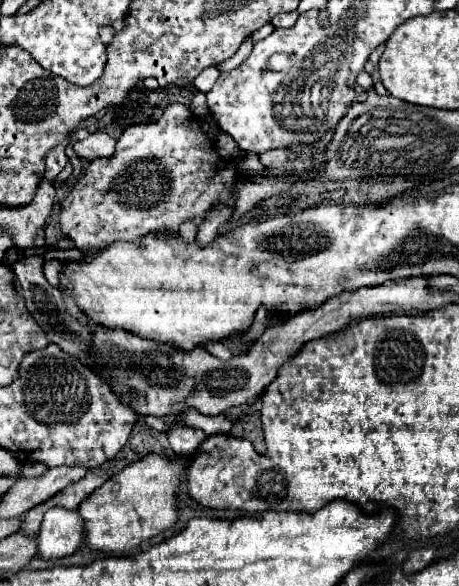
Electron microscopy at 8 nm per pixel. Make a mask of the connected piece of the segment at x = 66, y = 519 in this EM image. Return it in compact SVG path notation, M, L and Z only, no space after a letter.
M49 509L43 517L41 529L37 533L37 557L43 561L57 561L71 553L75 553L81 545L81 519L77 519L77 511L65 511L65 509Z

